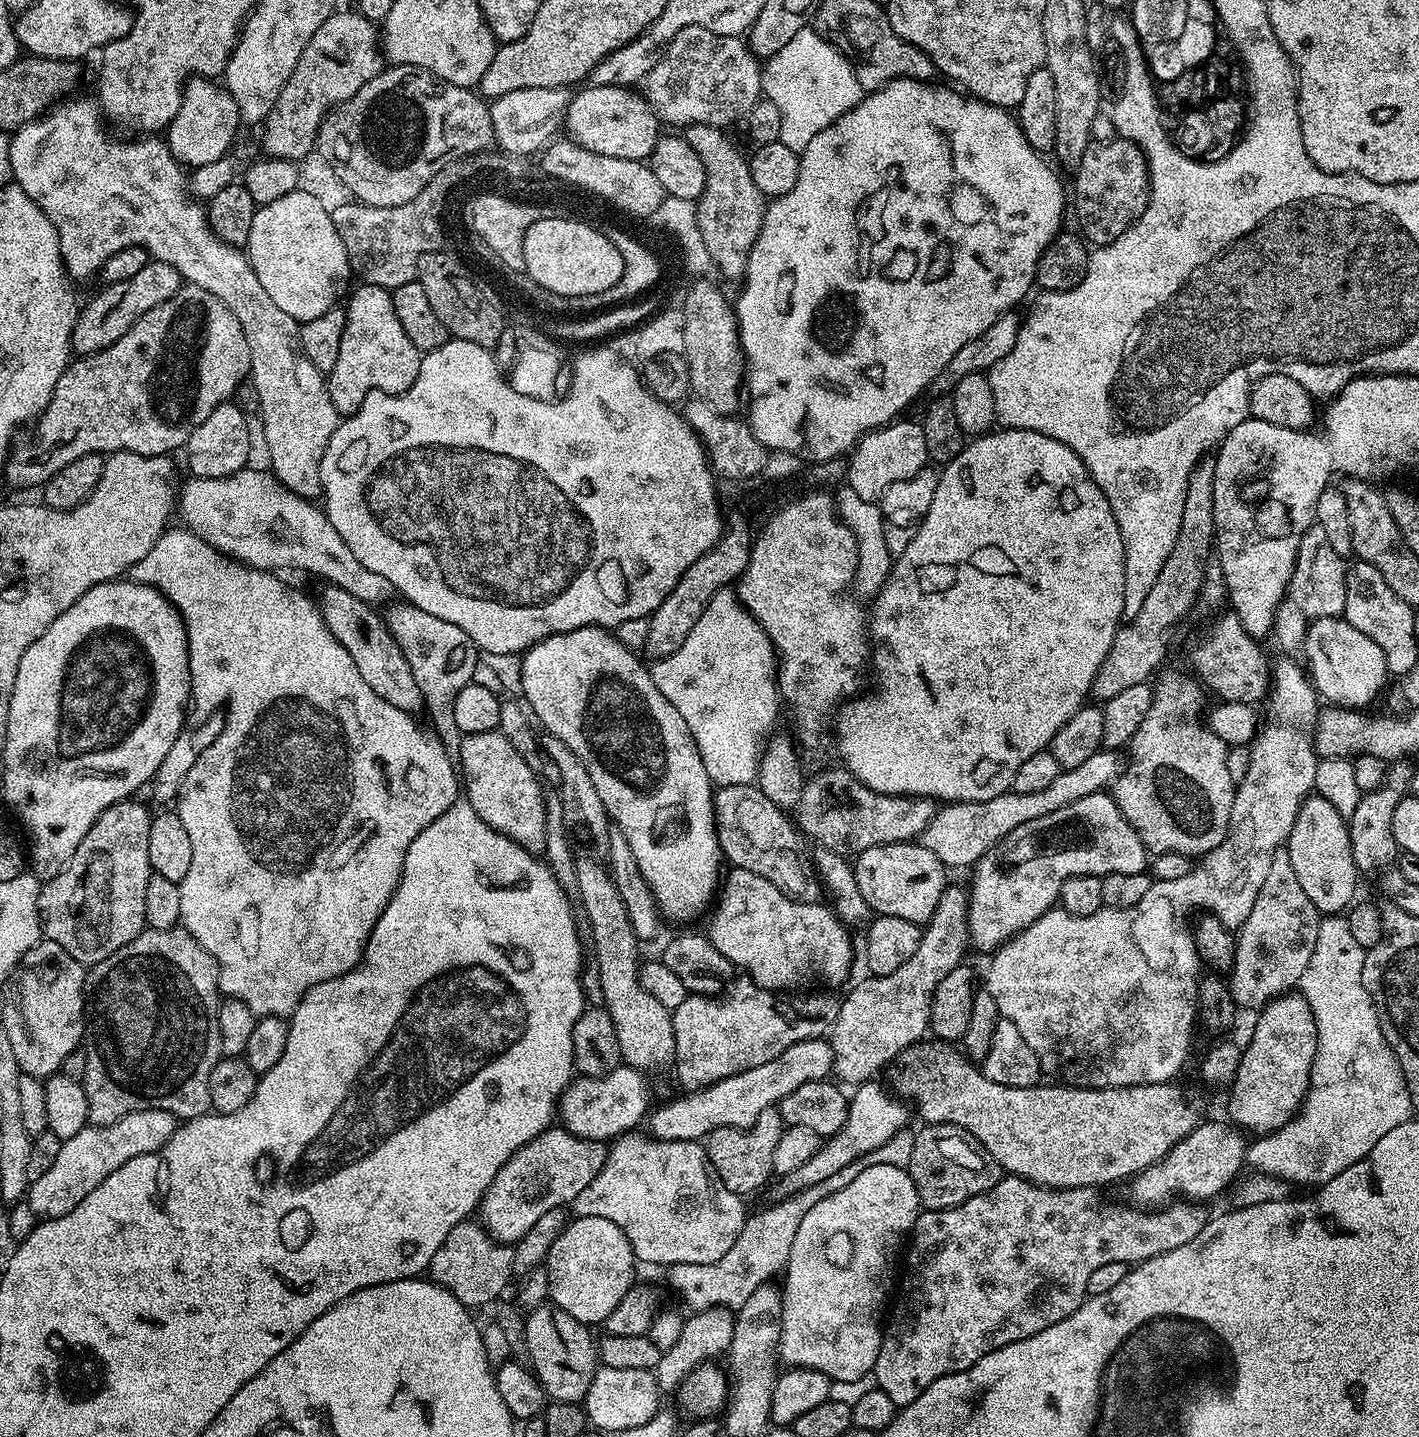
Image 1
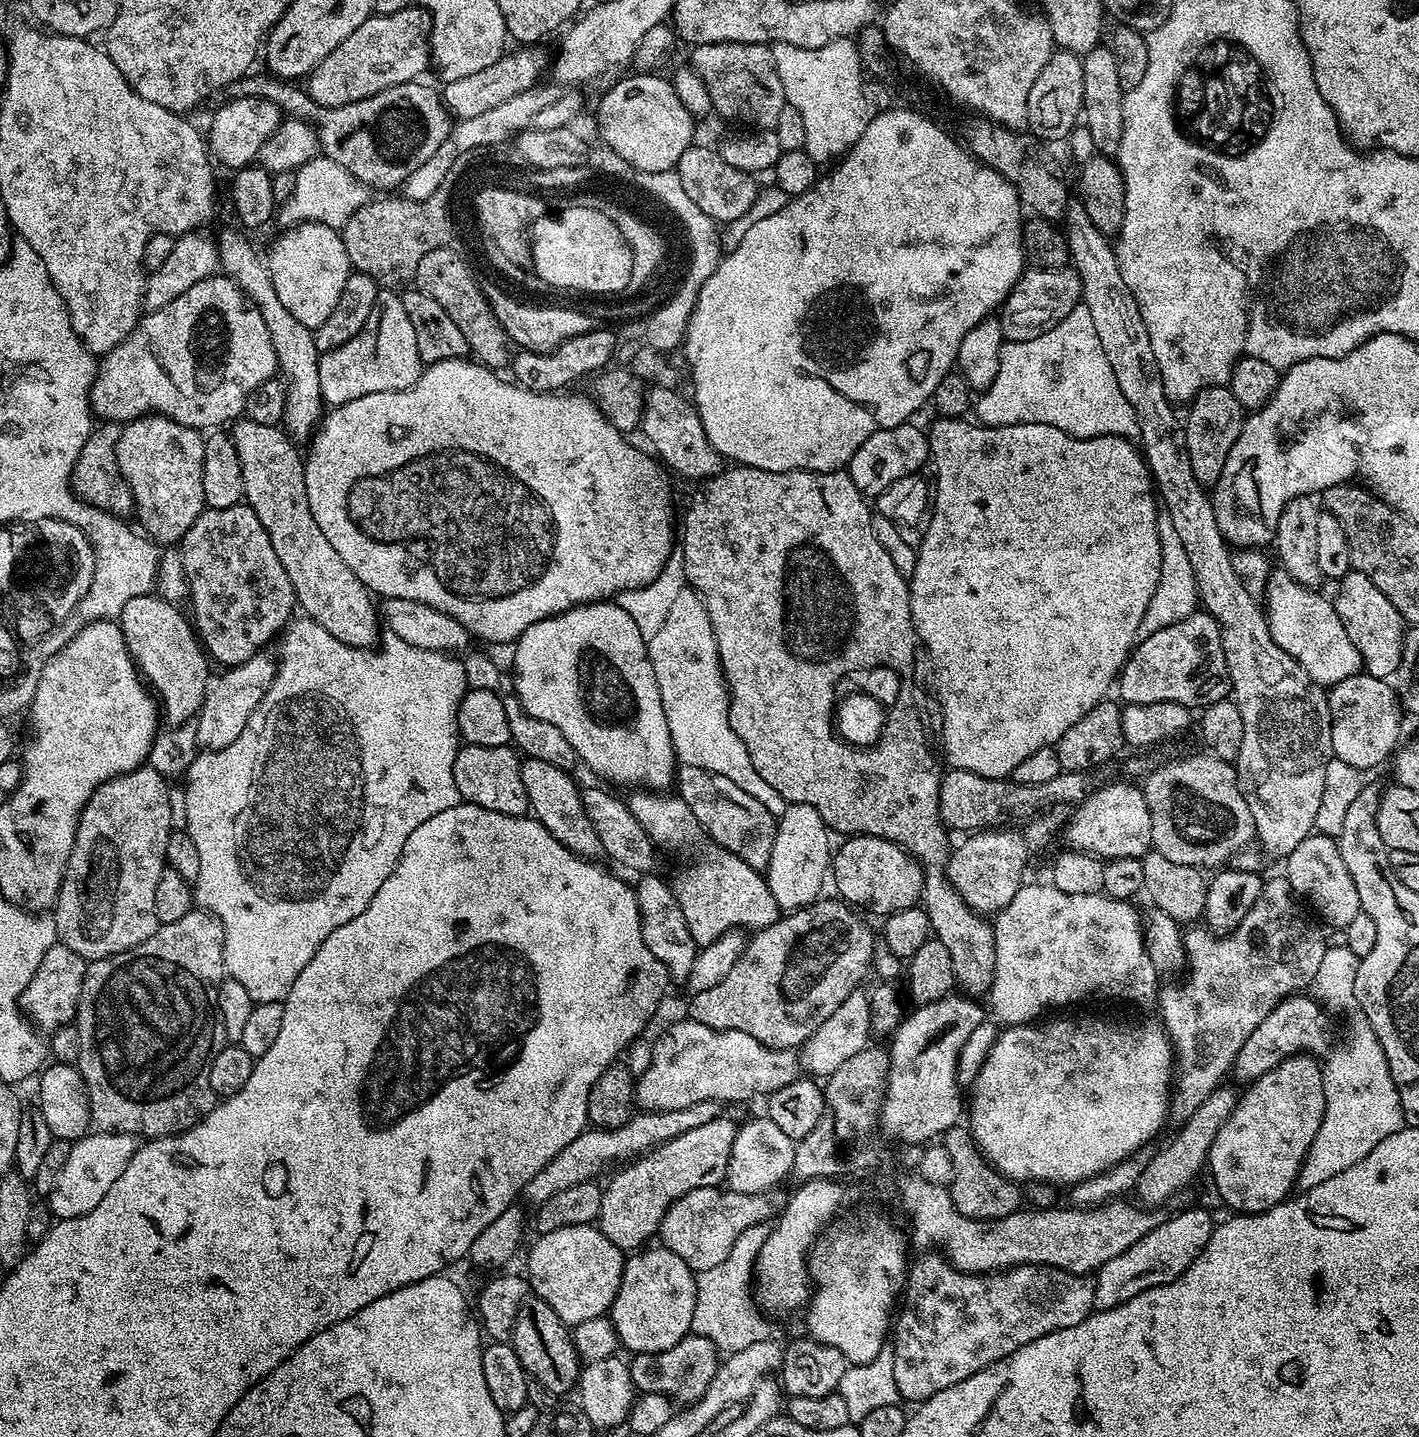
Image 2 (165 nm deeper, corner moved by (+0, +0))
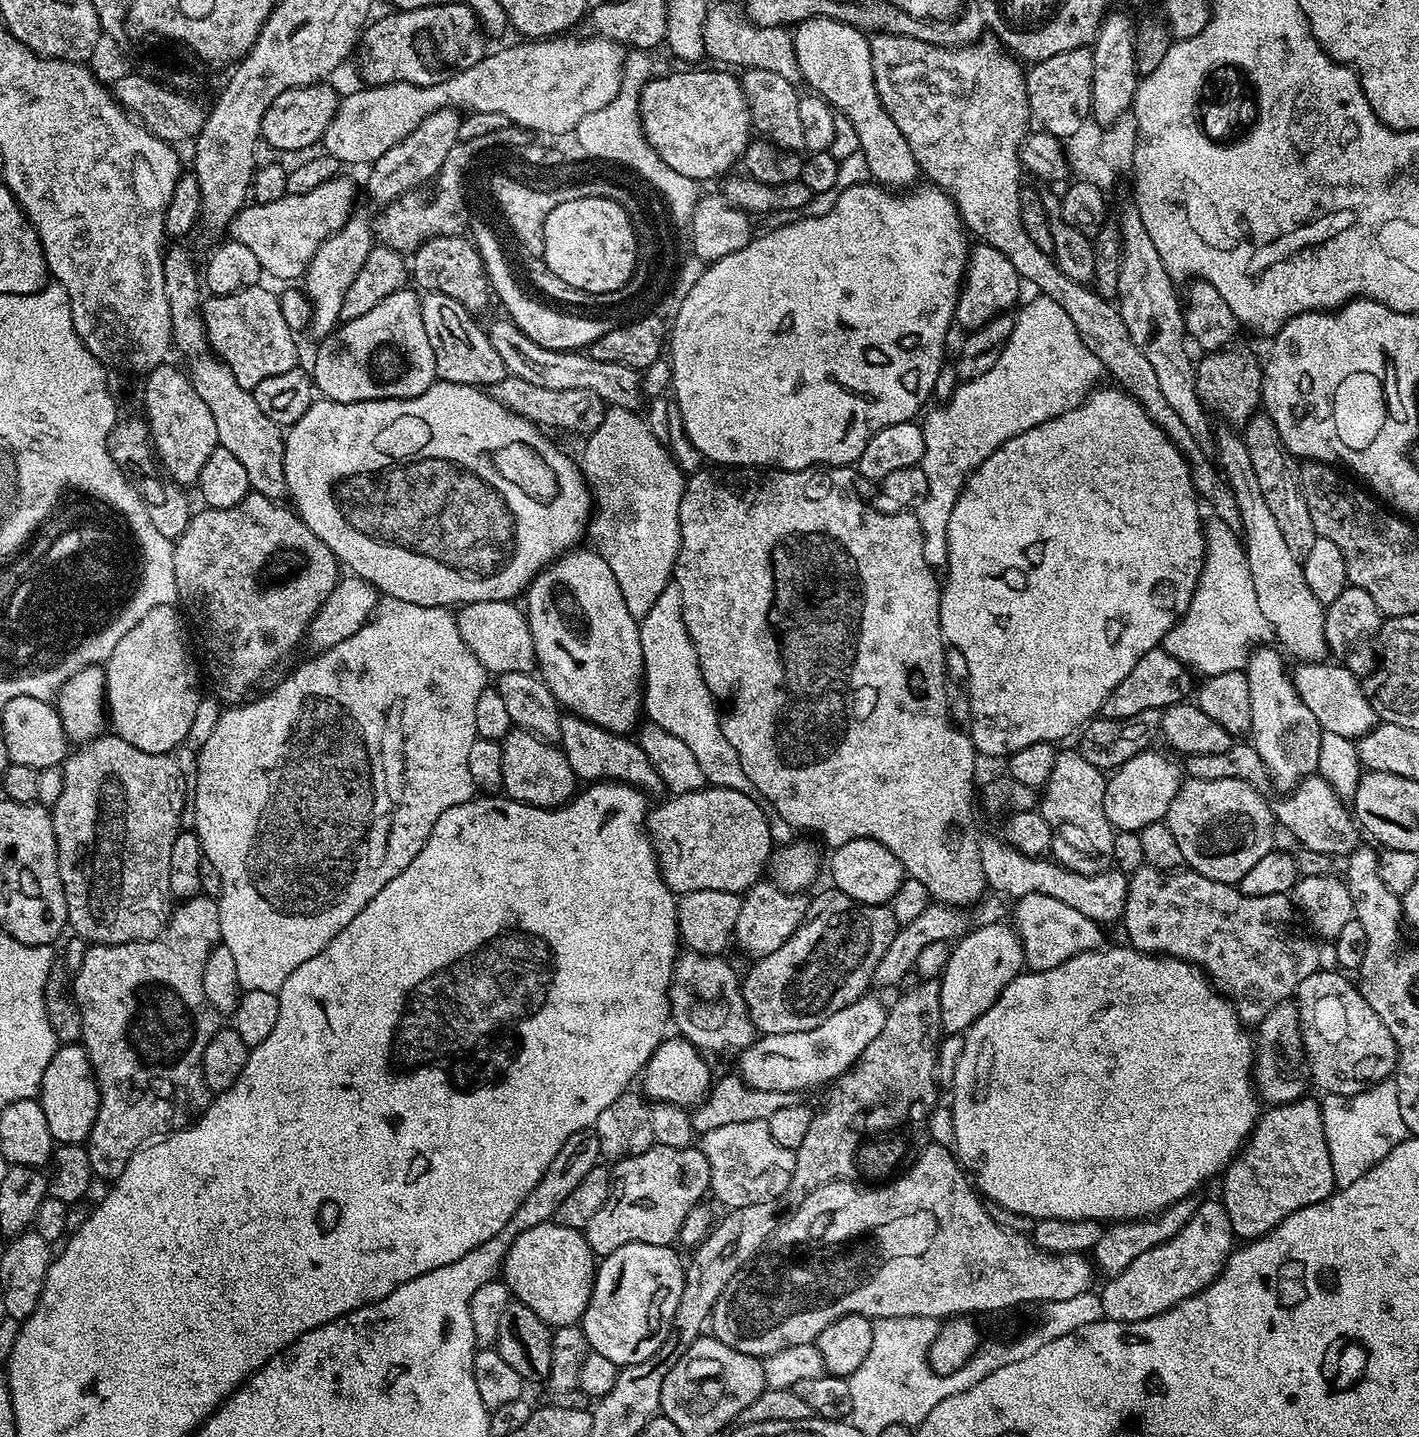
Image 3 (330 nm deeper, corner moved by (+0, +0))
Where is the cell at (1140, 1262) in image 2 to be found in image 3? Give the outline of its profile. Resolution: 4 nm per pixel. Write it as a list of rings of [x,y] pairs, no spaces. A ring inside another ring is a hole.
[[[1216,1198],[1201,1199],[1198,1210],[1194,1210],[1194,1218],[1190,1218],[1174,1238],[1146,1250],[1146,1254],[1138,1254],[1126,1270],[1103,1281],[1104,1289],[1099,1289],[1098,1295],[1105,1317],[1129,1324],[1170,1310],[1178,1302],[1210,1287],[1233,1251],[1232,1227],[1223,1203]]]

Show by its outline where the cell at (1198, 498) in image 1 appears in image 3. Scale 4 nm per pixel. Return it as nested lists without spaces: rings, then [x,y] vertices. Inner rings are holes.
[[[1229,346],[1219,352],[1201,355],[1196,364],[1196,389],[1200,401],[1209,413],[1222,416],[1232,426],[1243,426],[1250,417],[1261,407],[1264,390],[1264,369],[1261,361],[1256,361],[1252,352],[1244,348]]]

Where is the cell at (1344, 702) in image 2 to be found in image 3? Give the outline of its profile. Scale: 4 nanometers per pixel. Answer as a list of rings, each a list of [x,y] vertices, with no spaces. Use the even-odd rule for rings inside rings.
[[[1339,662],[1297,663],[1290,675],[1302,702],[1318,718],[1321,729],[1330,734],[1342,734],[1342,738],[1355,741],[1375,728],[1378,717],[1370,702],[1364,697],[1361,677]]]

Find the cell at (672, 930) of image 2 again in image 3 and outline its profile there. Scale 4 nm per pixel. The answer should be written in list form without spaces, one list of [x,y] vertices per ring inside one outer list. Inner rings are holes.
[[[683,951],[677,955],[677,960],[675,962],[675,968],[672,971],[671,978],[671,986],[668,987],[668,1004],[669,1004],[669,1013],[670,1018],[674,1028],[678,1028],[680,1030],[679,1035],[691,1042],[696,1048],[699,1048],[703,1052],[710,1053],[711,1052],[733,1052],[733,1054],[744,1051],[753,1043],[753,1041],[757,1037],[756,1028],[753,1026],[752,1019],[749,1018],[749,1012],[746,1010],[745,998],[743,996],[743,987],[742,980],[739,974],[739,971],[736,972],[733,966],[726,960],[725,957],[721,955],[714,956],[703,956],[700,953],[696,953],[693,951]]]

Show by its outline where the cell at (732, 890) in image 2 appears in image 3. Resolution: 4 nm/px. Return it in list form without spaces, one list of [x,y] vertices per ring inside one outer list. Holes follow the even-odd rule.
[[[564,714],[560,718],[558,746],[566,754],[566,762],[570,762],[570,770],[574,770],[577,781],[628,784],[645,794],[664,788],[658,770],[654,770],[654,766],[650,766],[650,758],[646,758],[646,750],[642,750],[640,743],[631,735],[611,732],[580,716]]]

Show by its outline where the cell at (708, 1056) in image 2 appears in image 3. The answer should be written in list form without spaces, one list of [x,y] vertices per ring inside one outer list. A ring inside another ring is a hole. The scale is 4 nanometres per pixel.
[[[873,994],[859,996],[850,1006],[842,1006],[838,1014],[830,1014],[826,1022],[814,1030],[794,1034],[770,1034],[756,1038],[739,1053],[738,1075],[758,1090],[782,1090],[803,1093],[804,1088],[816,1088],[836,1080],[860,1059],[862,1050],[870,1046],[886,1023],[888,1008]]]

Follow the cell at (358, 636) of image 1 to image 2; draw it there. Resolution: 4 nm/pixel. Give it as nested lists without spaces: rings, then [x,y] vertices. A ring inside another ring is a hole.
[[[247,418],[235,421],[230,435],[242,466],[244,500],[270,534],[274,554],[286,566],[290,586],[294,586],[297,605],[304,607],[303,615],[334,634],[338,642],[346,642],[346,646],[375,649],[382,636],[382,620],[377,605],[376,608],[372,605],[373,593],[342,562],[338,550],[330,546],[326,534],[314,522],[310,498],[306,498],[305,457],[301,449],[300,452],[296,449],[297,441],[283,427],[262,425]]]

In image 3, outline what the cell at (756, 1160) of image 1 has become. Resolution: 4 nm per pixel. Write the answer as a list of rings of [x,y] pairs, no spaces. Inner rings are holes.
[[[655,1143],[650,1150],[646,1150],[646,1154],[615,1161],[611,1165],[610,1175],[610,1194],[602,1210],[598,1210],[598,1214],[594,1214],[594,1218],[590,1218],[590,1222],[582,1229],[584,1237],[588,1239],[590,1250],[600,1258],[618,1250],[618,1246],[634,1242],[654,1246],[671,1245],[679,1237],[682,1222],[692,1213],[693,1208],[701,1203],[700,1198],[710,1188],[710,1162],[706,1162],[706,1154],[702,1154],[696,1146],[675,1148]]]

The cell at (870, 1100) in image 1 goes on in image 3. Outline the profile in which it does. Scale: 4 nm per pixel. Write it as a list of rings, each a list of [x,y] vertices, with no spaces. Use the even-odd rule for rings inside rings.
[[[1011,923],[982,924],[973,927],[955,941],[950,962],[938,978],[940,982],[940,1026],[945,1033],[963,1034],[968,1027],[990,1010],[994,1002],[1010,986],[1014,977],[1025,971],[1024,951],[1020,936]]]

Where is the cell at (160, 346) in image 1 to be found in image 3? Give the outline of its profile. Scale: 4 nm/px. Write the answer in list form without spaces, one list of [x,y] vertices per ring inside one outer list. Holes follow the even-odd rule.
[[[265,286],[240,289],[225,296],[209,295],[203,301],[204,325],[212,351],[238,378],[238,386],[254,389],[264,378],[297,367],[294,332],[282,316],[280,297]]]

